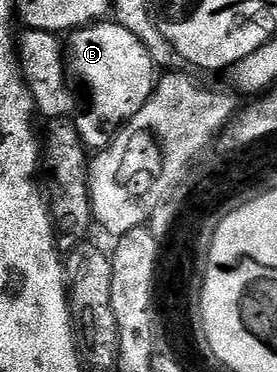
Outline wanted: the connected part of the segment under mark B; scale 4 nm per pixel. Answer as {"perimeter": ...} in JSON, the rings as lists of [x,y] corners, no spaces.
{"perimeter":[[[113,20],[96,21],[93,25],[75,29],[70,33],[65,40],[65,67],[68,79],[75,84],[79,82],[80,86],[87,90],[87,112],[91,116],[76,115],[73,123],[79,129],[79,136],[84,145],[91,150],[106,148],[113,139],[112,133],[107,133],[106,124],[119,126],[131,120],[137,114],[137,110],[145,106],[153,91],[151,72],[156,71],[155,63],[149,58],[145,46],[141,46],[141,42],[137,42],[137,38],[129,34],[129,30],[125,30]]]}

